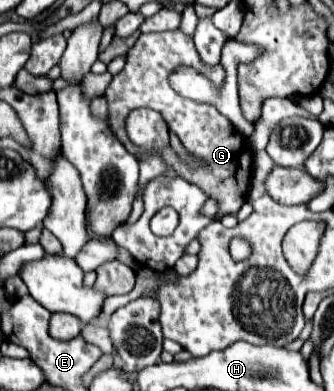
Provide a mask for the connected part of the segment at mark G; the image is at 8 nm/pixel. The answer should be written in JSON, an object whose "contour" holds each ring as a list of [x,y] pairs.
{"contour":[[[180,29],[176,31],[162,31],[162,33],[142,33],[138,37],[138,41],[134,43],[134,47],[126,53],[126,65],[124,69],[112,77],[108,89],[104,91],[104,97],[108,101],[108,115],[110,115],[110,127],[114,131],[114,135],[124,143],[124,147],[132,153],[132,155],[140,155],[144,153],[142,149],[138,149],[126,135],[124,129],[124,121],[128,117],[128,113],[134,107],[152,107],[156,111],[162,113],[162,117],[166,119],[168,127],[172,133],[178,135],[182,147],[200,161],[200,165],[196,169],[192,169],[190,165],[186,165],[172,147],[164,147],[160,149],[160,155],[164,157],[164,161],[168,161],[168,165],[180,173],[182,179],[198,185],[208,197],[212,197],[218,203],[218,213],[214,215],[214,219],[222,219],[224,215],[236,215],[240,211],[240,207],[246,203],[248,191],[250,191],[250,179],[252,179],[252,147],[246,141],[246,137],[236,131],[236,127],[230,123],[230,119],[226,119],[224,115],[220,115],[214,107],[204,105],[204,103],[192,103],[190,99],[180,97],[168,83],[168,73],[176,67],[176,65],[190,65],[196,67],[200,73],[204,73],[206,77],[210,77],[212,81],[220,83],[224,79],[224,67],[218,65],[206,65],[196,47],[192,37],[188,37],[186,33],[180,33]]]}

